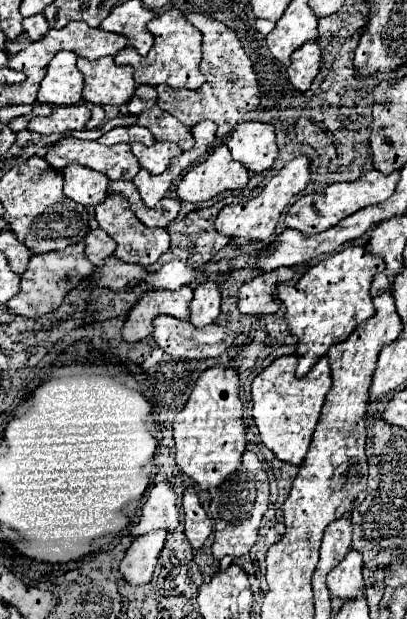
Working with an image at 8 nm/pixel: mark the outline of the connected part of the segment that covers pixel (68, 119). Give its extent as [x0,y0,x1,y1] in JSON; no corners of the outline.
[27,103,91,135]

